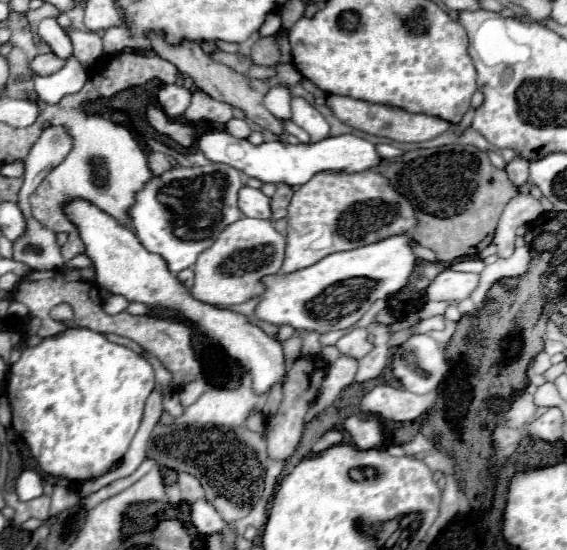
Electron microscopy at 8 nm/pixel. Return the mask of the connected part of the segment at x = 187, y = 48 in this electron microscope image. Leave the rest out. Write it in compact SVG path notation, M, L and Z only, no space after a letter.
M149 33L147 37L151 39L151 49L153 49L159 57L171 61L181 73L191 75L193 81L195 81L195 85L197 85L199 89L203 89L205 93L209 93L209 95L211 95L213 99L217 99L217 101L225 101L225 103L229 103L229 105L233 105L233 107L243 109L243 113L245 113L251 121L255 121L259 127L265 127L265 129L273 131L273 133L281 133L281 121L279 121L277 117L273 117L273 115L263 107L263 97L265 97L265 93L267 93L273 85L295 85L295 83L301 81L301 73L299 73L291 63L279 65L275 79L269 79L269 81L249 79L249 77L245 77L243 73L237 73L237 71L233 71L231 67L213 61L213 59L201 49L201 45L199 45L197 41L181 41L179 45L167 45L167 41L165 41L163 35Z

